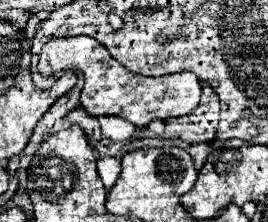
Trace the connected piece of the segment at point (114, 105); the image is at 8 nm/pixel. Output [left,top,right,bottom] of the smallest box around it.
[39,36,201,128]

